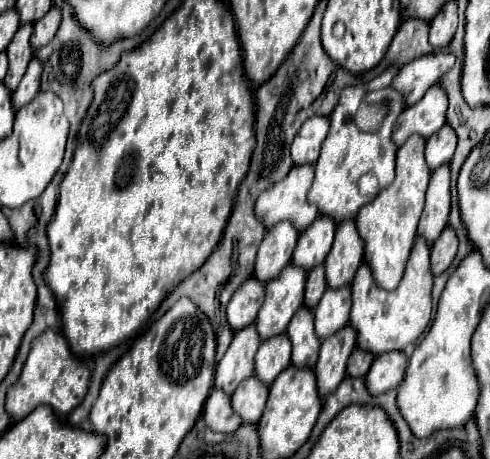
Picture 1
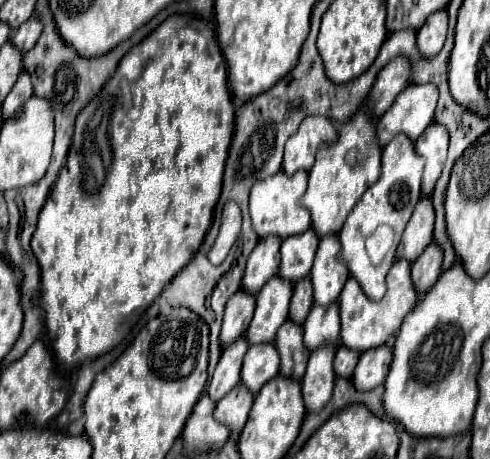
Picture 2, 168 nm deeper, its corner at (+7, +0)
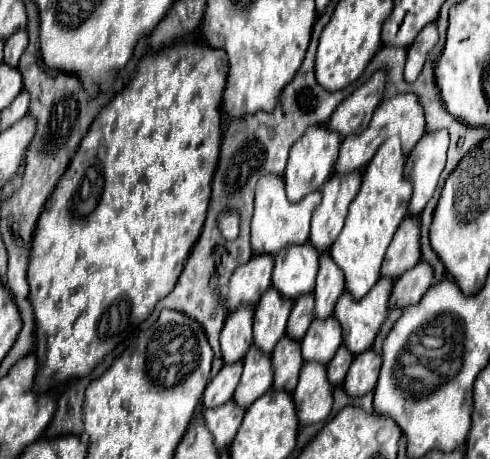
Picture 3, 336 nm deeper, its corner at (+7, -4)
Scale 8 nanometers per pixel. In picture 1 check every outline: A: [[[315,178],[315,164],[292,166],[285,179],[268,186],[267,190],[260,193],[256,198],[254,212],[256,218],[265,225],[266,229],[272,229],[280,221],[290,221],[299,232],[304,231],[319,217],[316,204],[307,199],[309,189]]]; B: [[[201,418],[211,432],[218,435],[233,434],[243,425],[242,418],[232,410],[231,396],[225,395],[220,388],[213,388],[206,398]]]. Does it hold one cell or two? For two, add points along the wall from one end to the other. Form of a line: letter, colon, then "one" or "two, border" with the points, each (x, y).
A: one
B: one

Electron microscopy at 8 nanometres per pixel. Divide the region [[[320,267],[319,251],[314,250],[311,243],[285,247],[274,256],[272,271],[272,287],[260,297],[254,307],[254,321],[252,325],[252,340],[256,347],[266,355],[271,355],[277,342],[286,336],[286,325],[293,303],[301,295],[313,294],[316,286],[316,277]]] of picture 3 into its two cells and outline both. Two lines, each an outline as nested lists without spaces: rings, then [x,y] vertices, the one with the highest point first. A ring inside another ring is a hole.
[[[311,243],[285,247],[274,256],[272,286],[281,297],[295,302],[301,295],[313,294],[319,267],[320,254]]]
[[[269,287],[254,307],[252,340],[266,355],[271,355],[277,342],[286,336],[286,325],[293,301],[284,299],[275,288]]]

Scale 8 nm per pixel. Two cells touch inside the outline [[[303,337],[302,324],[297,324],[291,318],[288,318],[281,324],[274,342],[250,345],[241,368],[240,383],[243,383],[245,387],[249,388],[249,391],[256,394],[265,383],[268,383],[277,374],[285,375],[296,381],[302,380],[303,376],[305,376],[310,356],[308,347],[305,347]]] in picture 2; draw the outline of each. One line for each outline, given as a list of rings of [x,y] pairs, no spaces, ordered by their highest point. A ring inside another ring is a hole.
[[[288,318],[281,324],[274,344],[280,356],[279,374],[300,381],[305,376],[310,352],[305,347],[302,324]]]
[[[274,342],[250,345],[241,368],[240,383],[256,394],[279,370],[280,356]]]

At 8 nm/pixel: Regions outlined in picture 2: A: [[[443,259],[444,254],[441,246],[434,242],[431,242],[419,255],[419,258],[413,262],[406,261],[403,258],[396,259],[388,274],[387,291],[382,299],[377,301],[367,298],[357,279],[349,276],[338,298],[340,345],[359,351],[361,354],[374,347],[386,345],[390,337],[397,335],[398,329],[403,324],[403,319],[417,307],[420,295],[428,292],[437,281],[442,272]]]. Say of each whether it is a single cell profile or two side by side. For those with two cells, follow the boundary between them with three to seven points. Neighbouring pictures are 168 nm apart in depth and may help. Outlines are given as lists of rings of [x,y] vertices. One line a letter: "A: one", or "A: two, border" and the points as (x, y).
A: two, border (412, 262), (410, 279), (414, 288), (420, 294)

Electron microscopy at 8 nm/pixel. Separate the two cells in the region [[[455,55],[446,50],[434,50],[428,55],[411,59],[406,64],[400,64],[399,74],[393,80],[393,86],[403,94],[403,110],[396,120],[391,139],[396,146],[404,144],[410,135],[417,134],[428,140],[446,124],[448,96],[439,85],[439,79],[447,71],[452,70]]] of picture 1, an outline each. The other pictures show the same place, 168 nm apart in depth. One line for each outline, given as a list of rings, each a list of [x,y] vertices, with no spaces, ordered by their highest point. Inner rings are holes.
[[[434,50],[428,55],[400,64],[393,86],[403,94],[403,106],[410,107],[420,101],[425,91],[439,84],[440,77],[452,70],[454,64],[455,55],[446,50]]]
[[[439,84],[429,87],[420,101],[400,112],[392,130],[392,142],[402,145],[413,134],[428,140],[446,124],[448,104],[448,96]]]

